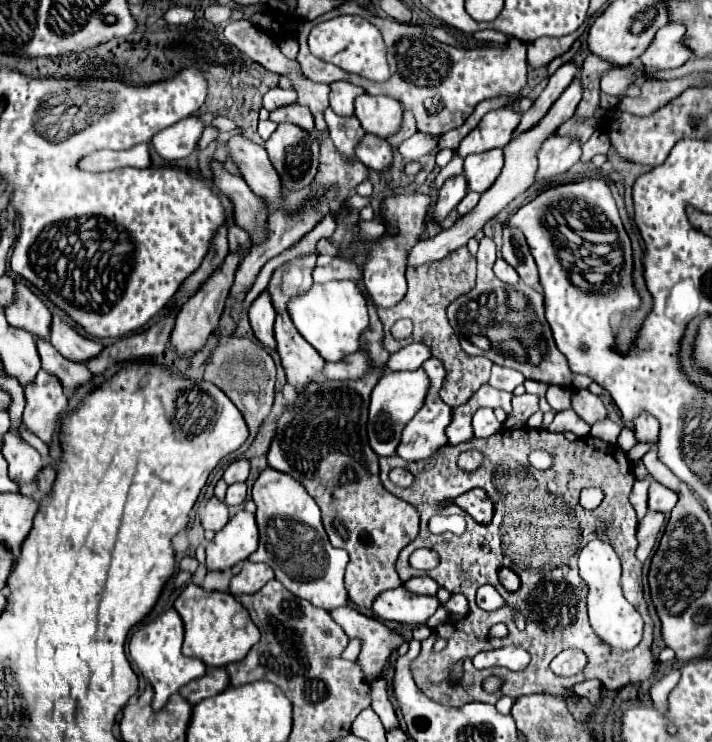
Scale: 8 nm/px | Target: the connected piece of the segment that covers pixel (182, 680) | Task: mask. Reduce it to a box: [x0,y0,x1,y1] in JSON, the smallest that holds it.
[128,608,206,710]

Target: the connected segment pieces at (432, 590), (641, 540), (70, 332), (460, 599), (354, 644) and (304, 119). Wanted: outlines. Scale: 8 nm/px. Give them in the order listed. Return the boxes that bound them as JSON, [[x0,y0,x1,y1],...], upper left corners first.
[[404,576,440,596],[636,510,666,562],[50,316,104,362],[444,594,466,614],[342,638,362,660],[270,102,314,130]]

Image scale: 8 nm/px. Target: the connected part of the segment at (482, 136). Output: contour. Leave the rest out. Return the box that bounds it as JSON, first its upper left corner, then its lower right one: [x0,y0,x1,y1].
[458,108,522,158]

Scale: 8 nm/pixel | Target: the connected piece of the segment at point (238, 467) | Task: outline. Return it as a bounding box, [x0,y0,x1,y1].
[224,460,250,486]

